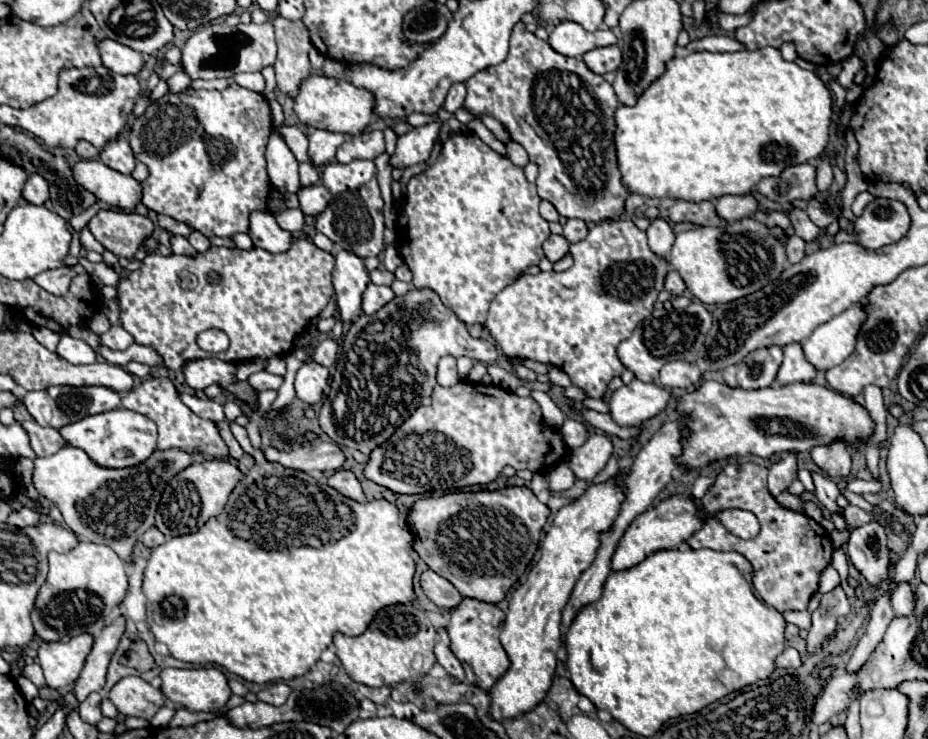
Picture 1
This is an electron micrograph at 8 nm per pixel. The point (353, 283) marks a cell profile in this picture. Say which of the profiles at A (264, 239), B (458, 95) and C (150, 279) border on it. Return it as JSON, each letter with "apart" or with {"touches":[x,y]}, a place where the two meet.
{"A":"apart","B":"apart","C":{"touches":[331,274]}}

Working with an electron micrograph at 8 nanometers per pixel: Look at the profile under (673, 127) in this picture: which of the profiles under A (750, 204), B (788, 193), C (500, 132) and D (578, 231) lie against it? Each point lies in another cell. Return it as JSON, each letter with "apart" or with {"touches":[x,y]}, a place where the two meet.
{"A":{"touches":[731,194]},"B":{"touches":[783,170]},"C":"apart","D":"apart"}

